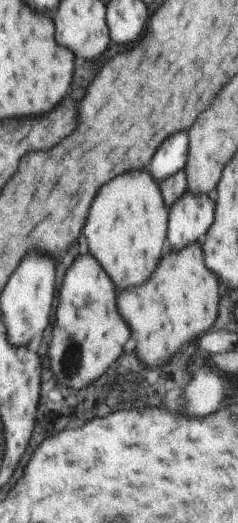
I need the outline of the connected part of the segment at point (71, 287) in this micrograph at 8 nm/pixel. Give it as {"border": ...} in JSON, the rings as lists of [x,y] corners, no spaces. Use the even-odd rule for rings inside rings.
{"border":[[[84,253],[68,266],[62,278],[47,356],[56,384],[65,391],[78,394],[78,388],[85,388],[102,376],[122,354],[124,344],[130,338],[126,324],[114,308],[114,283],[104,272],[94,258]]]}

